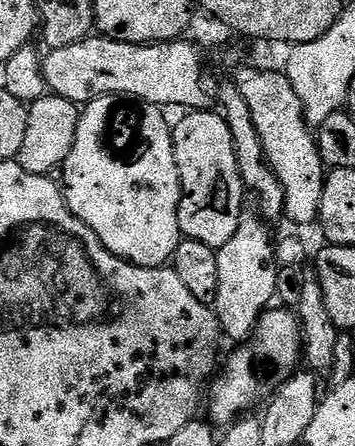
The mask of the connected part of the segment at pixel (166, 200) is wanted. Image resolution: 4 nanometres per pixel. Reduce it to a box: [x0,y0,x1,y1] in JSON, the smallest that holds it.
[61,94,183,266]

